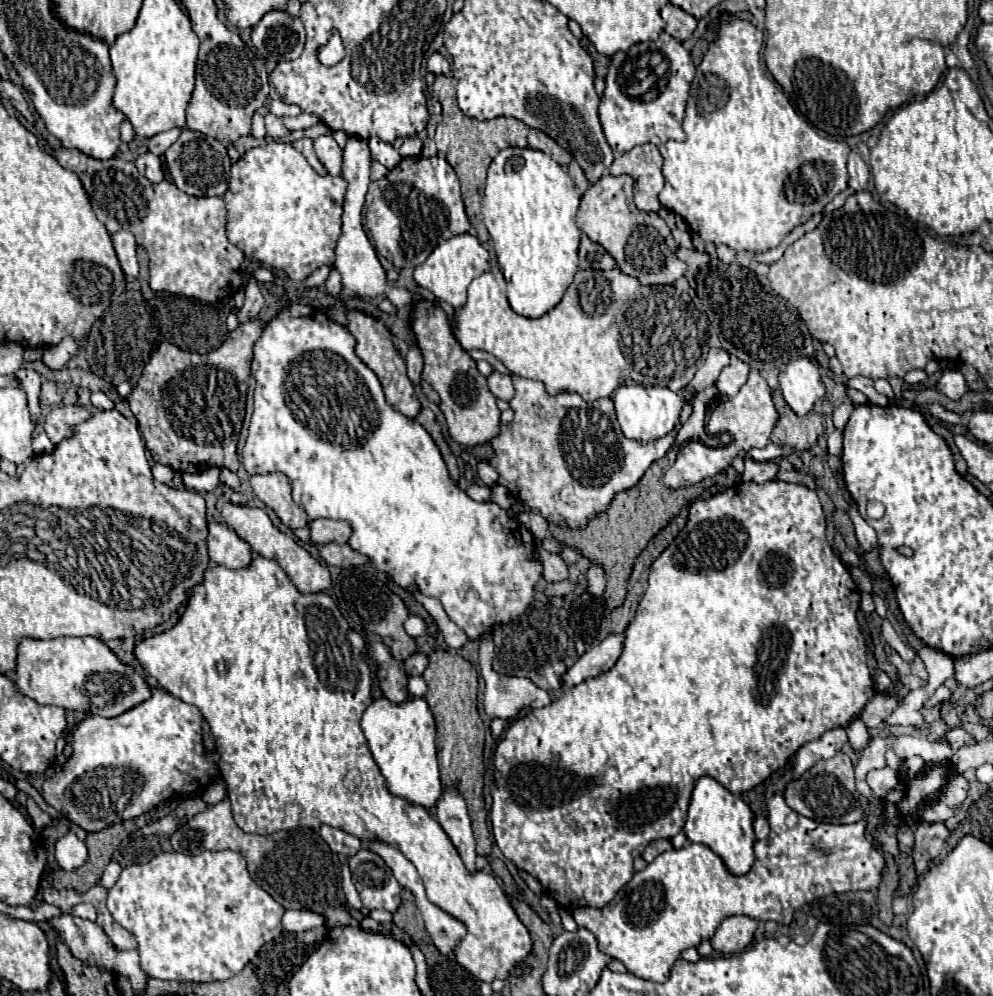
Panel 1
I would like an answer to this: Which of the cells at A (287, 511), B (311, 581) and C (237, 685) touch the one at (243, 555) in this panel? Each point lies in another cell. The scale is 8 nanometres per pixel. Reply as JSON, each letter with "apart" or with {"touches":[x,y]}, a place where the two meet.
{"A":"apart","B":{"touches":[240,536]},"C":{"touches":[233,568]}}

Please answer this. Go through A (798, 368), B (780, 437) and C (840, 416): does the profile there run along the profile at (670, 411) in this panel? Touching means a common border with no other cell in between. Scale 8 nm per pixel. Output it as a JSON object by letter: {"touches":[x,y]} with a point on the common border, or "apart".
{"A":"apart","B":"apart","C":"apart"}

